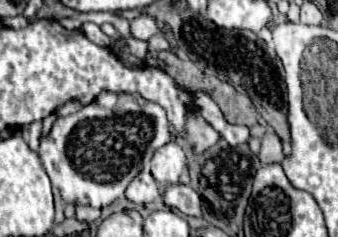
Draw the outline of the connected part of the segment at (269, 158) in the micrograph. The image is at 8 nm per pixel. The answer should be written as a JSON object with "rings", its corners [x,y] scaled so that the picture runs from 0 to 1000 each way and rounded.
{"rings":[[[799,544],[781,578],[775,578],[775,629],[763,646],[769,688],[793,696],[793,688],[834,688],[840,679],[840,646],[834,646],[834,603],[817,578],[817,561]]]}

